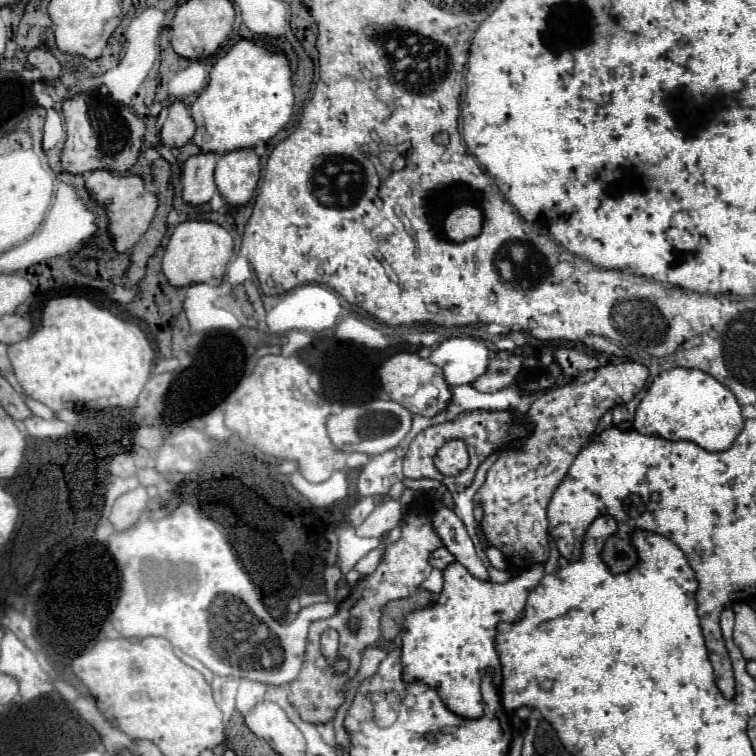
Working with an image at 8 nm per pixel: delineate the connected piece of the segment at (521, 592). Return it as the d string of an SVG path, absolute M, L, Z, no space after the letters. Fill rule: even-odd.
M457 561L445 567L445 585L435 603L405 617L401 631L403 679L419 679L431 685L433 689L437 689L445 705L461 717L481 717L481 677L487 673L487 669L499 665L499 653L495 649L495 629L501 621L515 621L521 615L529 593L537 587L543 575L543 565L533 565L507 583L491 583L477 581Z

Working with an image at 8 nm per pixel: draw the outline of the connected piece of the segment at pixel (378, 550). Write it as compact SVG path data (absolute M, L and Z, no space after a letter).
M385 539L379 543L379 547L375 547L371 553L367 553L367 555L357 563L355 569L357 569L361 575L371 575L371 573L377 569L377 565L381 563L383 555L385 555Z

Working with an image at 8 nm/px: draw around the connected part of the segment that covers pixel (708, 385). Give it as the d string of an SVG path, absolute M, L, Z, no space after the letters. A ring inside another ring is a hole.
M669 369L659 373L637 407L635 429L643 435L657 435L667 441L693 441L705 451L725 451L743 429L741 405L735 395L715 377L699 369Z

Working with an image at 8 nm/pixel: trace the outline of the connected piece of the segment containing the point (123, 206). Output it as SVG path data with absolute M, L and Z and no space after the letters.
M97 169L97 171L87 171L83 175L85 185L89 189L89 193L107 207L107 215L111 221L111 237L115 241L115 249L125 253L129 251L141 237L143 233L149 229L157 207L159 207L159 197L155 191L147 191L145 189L145 181L139 175L123 175L117 171L109 171L109 169Z

